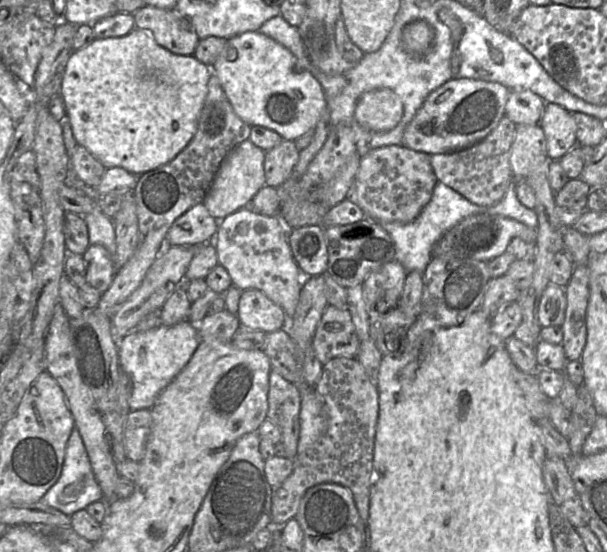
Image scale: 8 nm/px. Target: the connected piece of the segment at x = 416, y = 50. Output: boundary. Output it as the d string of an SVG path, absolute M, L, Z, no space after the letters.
M416 20L404 27L402 45L411 56L423 58L432 51L434 44L434 29L426 21Z

